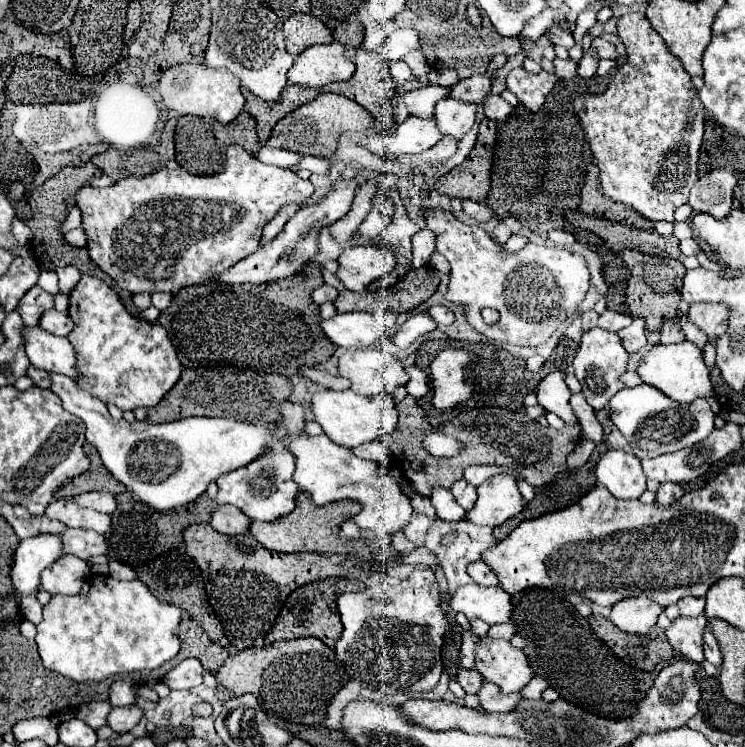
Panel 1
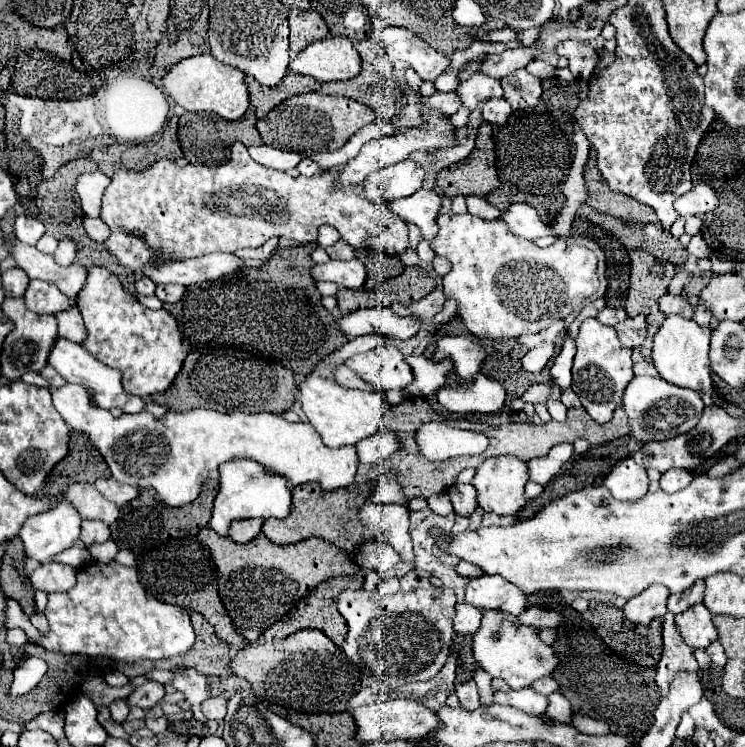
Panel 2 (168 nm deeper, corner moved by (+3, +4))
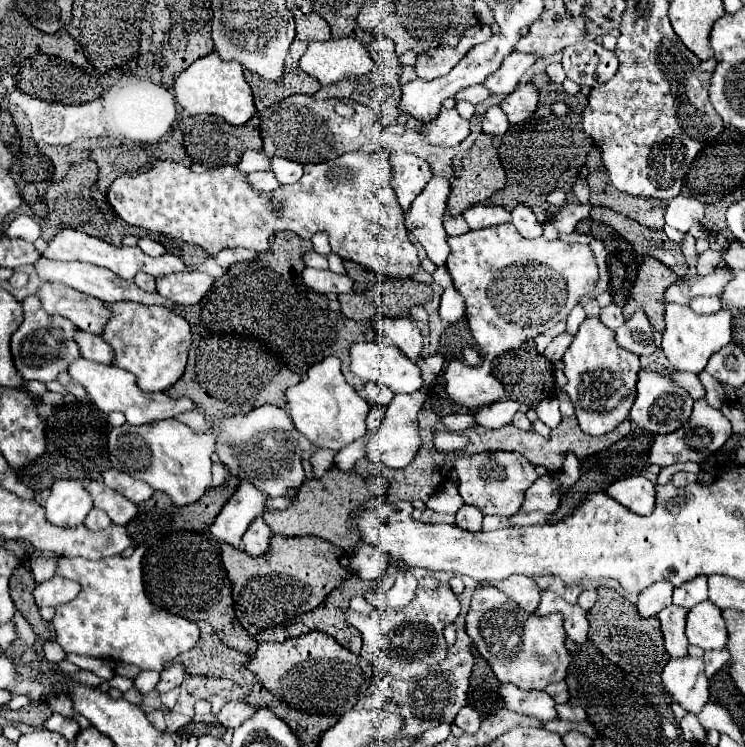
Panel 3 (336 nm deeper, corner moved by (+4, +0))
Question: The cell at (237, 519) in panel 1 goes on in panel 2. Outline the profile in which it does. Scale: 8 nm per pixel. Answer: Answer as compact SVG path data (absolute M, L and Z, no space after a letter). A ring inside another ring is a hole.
M254 518L254 520L236 520L232 522L230 526L230 536L234 542L238 544L246 544L246 542L252 542L262 530L262 524L264 520L262 518Z

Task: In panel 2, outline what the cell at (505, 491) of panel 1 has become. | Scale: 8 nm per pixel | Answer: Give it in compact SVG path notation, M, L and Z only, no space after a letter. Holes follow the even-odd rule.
M494 456L476 468L472 486L478 490L478 504L486 512L494 514L516 514L526 506L524 484L528 482L528 464L514 456Z

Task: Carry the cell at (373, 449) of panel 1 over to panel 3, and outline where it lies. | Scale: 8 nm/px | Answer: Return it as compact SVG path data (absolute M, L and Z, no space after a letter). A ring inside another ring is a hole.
M421 392L395 394L385 412L385 420L383 420L379 432L375 432L367 438L367 456L365 458L371 462L377 462L377 464L383 464L387 468L407 466L415 458L415 454L421 446L421 440L417 434L417 412L421 410L423 402L425 402L425 394L421 394Z

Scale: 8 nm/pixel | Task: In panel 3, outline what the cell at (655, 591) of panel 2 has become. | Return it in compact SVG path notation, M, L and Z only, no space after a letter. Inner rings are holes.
M655 582L651 586L647 586L637 600L637 612L641 618L651 618L657 616L659 610L663 610L665 606L671 604L671 594L673 594L673 586L669 586L669 582Z

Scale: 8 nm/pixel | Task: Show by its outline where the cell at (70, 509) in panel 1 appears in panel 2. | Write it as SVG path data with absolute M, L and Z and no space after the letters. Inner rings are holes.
M72 484L66 492L66 498L78 508L82 518L88 520L102 520L106 524L112 524L120 516L120 508L114 506L114 502L102 498L94 484Z

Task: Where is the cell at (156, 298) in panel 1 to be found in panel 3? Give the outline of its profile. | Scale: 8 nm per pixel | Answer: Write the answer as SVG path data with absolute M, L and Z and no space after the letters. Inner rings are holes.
M181 272L161 278L161 282L157 282L157 292L175 304L197 304L211 284L213 278L203 272Z

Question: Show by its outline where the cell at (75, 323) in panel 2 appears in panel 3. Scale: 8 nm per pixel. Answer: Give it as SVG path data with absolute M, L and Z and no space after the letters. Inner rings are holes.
M85 330L75 332L75 342L79 346L79 352L83 358L101 362L101 364L111 364L113 362L113 350L109 350L107 342L101 336L89 334Z

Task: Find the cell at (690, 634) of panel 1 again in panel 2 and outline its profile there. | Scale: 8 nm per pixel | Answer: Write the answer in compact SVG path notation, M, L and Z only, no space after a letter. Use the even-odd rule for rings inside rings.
M702 602L678 614L676 624L678 624L678 630L682 632L682 638L692 648L708 648L712 642L718 640L718 630L712 622L712 614L706 610Z

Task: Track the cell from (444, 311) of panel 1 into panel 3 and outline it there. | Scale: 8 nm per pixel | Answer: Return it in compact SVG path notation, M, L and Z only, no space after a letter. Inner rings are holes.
M379 318L373 322L377 326L377 330L381 330L385 334L385 338L389 338L407 358L411 358L413 362L417 362L421 356L421 346L423 346L423 336L419 332L419 328L415 326L413 320L409 318Z

